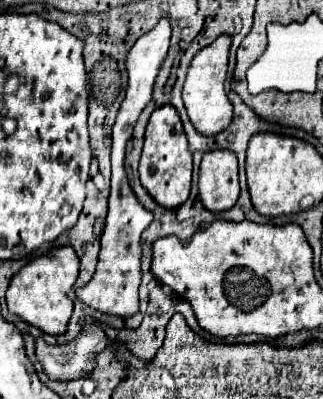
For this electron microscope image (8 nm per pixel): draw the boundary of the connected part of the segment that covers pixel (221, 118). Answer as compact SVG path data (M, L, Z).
M222 35L212 45L204 47L200 53L196 53L196 57L192 59L186 83L184 83L184 91L182 91L184 105L186 105L186 111L188 111L188 117L190 117L192 125L196 127L198 133L208 135L208 137L212 137L216 133L222 133L232 121L232 103L230 103L230 99L226 97L226 91L224 91L230 45L232 45L232 37Z

